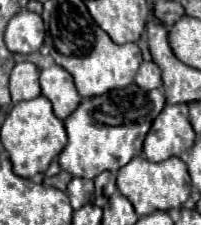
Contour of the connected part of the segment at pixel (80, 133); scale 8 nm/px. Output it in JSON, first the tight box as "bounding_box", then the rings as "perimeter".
{"bounding_box":[59,84,165,178],"perimeter":[[[137,84],[81,100],[79,108],[69,118],[65,118],[69,142],[59,154],[59,166],[77,178],[95,178],[105,170],[117,172],[133,156],[143,152],[145,134],[163,106],[165,98],[161,98],[161,90],[145,92]]]}

